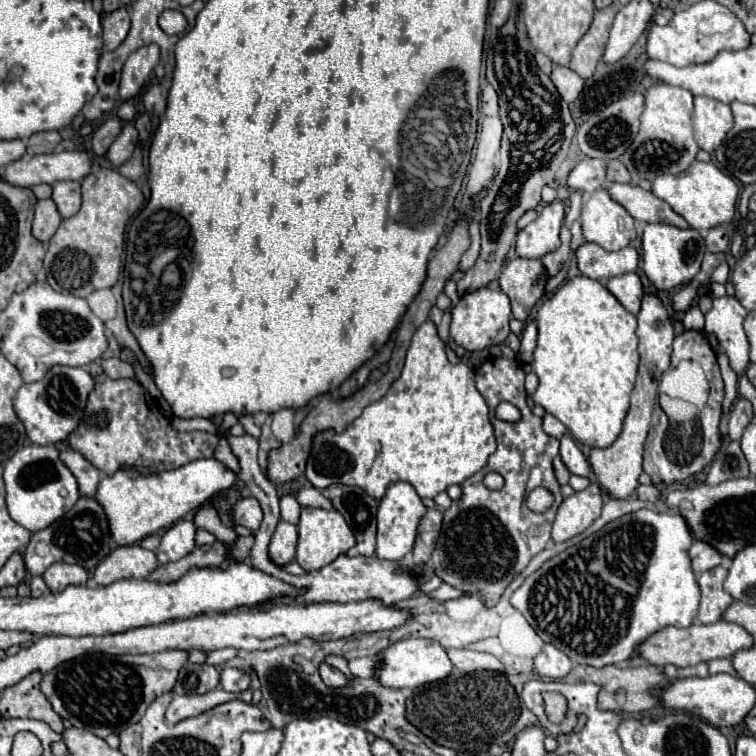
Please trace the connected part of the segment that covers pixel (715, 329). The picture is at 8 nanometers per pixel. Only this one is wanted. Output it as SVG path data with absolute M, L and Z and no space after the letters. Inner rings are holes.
M731 296L715 298L713 308L705 314L705 332L719 340L737 376L749 366L749 340L743 332L745 316L747 310Z

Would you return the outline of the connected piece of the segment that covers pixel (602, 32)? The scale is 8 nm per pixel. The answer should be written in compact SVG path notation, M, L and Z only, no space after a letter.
M611 4L605 10L595 12L595 20L591 28L587 30L587 34L579 40L579 44L573 50L569 68L575 70L583 80L589 80L595 74L597 62L601 60L605 52L605 44L609 40L609 30L611 30L615 14L617 14L615 4Z

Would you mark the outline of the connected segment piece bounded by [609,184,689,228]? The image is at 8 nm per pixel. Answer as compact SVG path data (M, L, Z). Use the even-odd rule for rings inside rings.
M611 184L609 192L613 200L625 206L637 222L661 222L677 228L689 228L687 220L677 214L667 202L657 198L653 192L631 184Z

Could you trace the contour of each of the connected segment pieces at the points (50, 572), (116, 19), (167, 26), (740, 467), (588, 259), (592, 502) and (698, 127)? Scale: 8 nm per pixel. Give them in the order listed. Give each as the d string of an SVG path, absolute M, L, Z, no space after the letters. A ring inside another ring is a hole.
M51 564L51 568L45 570L43 580L51 588L51 592L63 592L63 588L71 584L75 586L87 584L87 572L77 564Z
M119 8L105 16L103 20L103 42L105 50L115 50L123 44L123 40L129 34L129 12L125 8Z
M165 10L159 18L159 26L165 34L181 34L187 30L187 18L179 10Z
M725 442L711 464L711 470L707 474L707 484L721 484L725 480L743 478L747 474L749 466L739 448L739 442Z
M583 242L575 254L581 274L595 278L599 282L607 282L609 278L635 272L641 262L639 250L633 246L627 246L619 252L607 252L599 244Z
M591 482L587 490L565 498L553 522L553 540L565 542L587 530L593 520L601 516L601 506L601 490L595 482Z
M709 96L695 98L695 140L701 150L713 154L725 140L727 132L733 128L733 114L729 104L723 104Z

